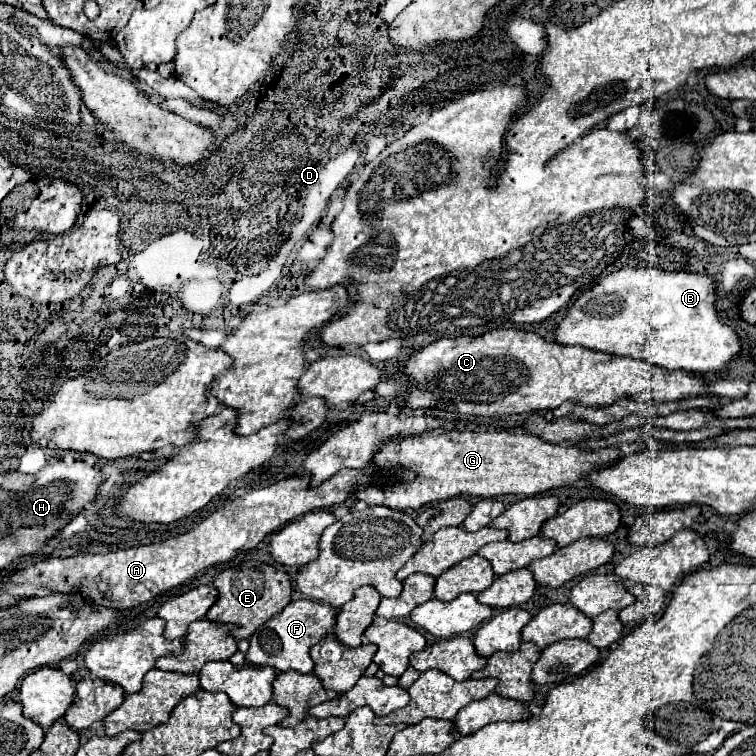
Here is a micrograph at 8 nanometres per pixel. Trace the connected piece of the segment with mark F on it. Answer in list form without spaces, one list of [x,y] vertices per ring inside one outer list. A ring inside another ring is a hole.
[[[297,600],[287,604],[279,616],[269,618],[257,632],[249,638],[249,650],[245,654],[249,664],[255,666],[271,666],[275,670],[297,670],[301,674],[309,674],[313,670],[313,660],[309,656],[309,648],[331,634],[335,628],[335,610],[321,602],[313,600]]]

